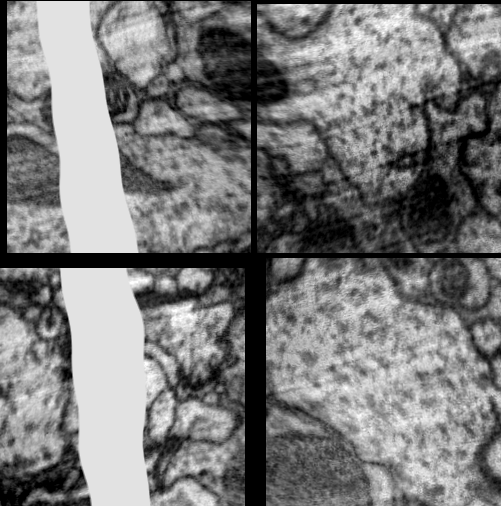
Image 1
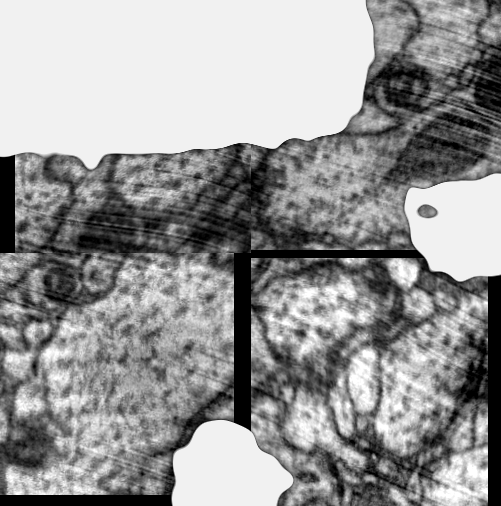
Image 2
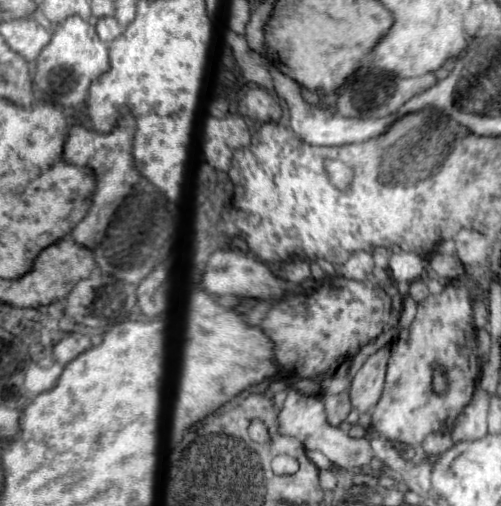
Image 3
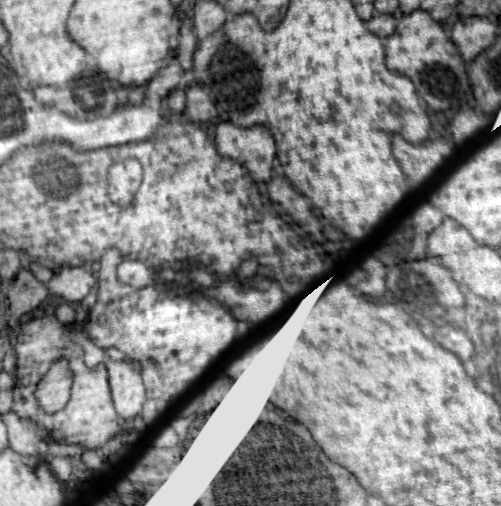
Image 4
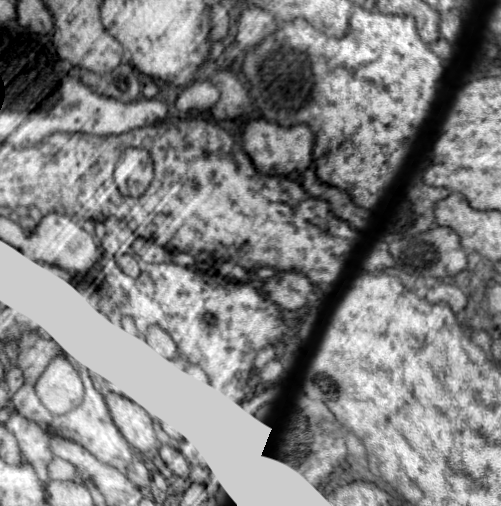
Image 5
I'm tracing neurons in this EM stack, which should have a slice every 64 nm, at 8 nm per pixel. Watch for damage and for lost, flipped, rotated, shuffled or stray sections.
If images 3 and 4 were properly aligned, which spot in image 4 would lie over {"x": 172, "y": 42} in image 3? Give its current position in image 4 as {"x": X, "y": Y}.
{"x": 320, "y": 38}

